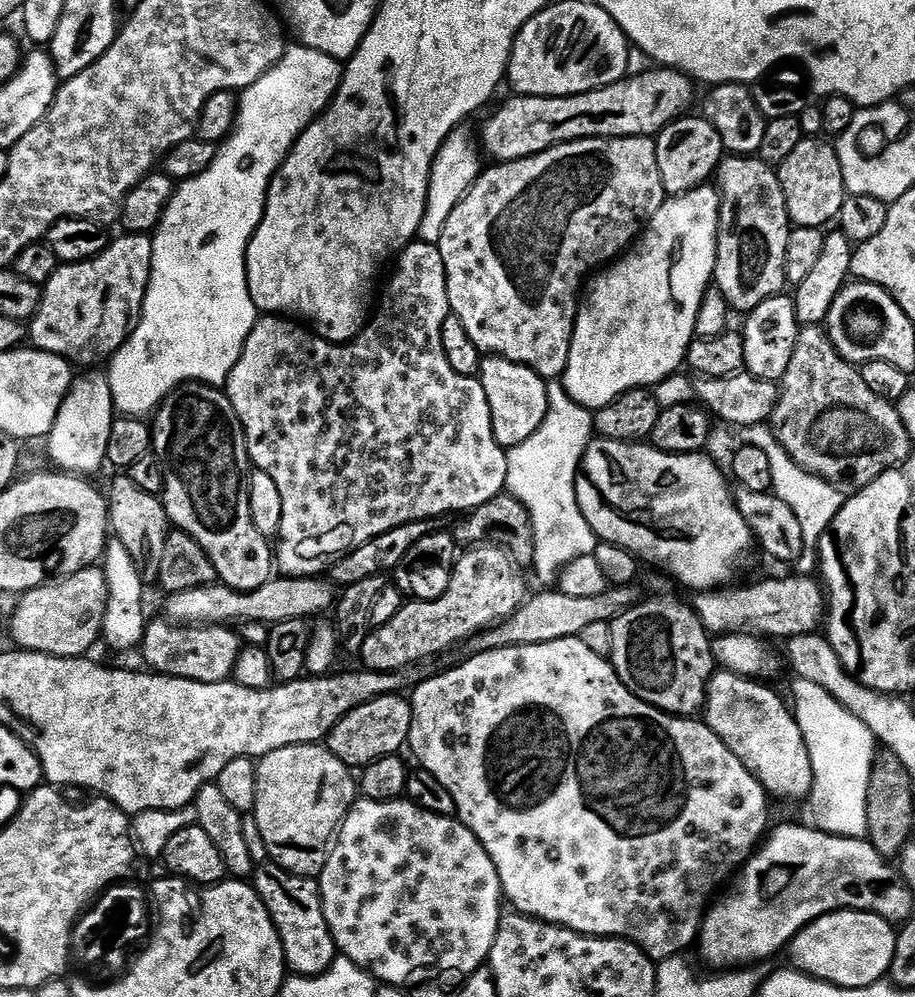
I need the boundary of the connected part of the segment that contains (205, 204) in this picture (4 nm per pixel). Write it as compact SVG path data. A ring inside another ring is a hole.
M303 46L285 47L284 57L258 82L239 93L236 124L217 147L214 162L189 180L175 185L164 216L152 236L150 282L140 308L140 318L128 334L128 340L107 361L106 375L117 413L148 418L160 403L183 384L199 382L213 386L228 383L230 370L244 349L250 330L254 330L258 310L250 298L248 285L248 244L258 230L268 201L268 187L284 159L296 145L296 139L332 102L340 88L341 61Z

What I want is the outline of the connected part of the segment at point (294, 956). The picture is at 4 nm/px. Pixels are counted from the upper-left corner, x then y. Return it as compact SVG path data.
M264 862L254 873L254 887L278 930L287 971L297 976L321 976L328 971L338 953L330 926L326 926L319 883L311 876L294 874L281 864Z

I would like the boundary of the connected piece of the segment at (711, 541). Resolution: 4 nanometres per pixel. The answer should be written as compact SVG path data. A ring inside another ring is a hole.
M593 439L587 450L584 452L584 463L582 471L576 478L576 493L578 494L578 506L582 510L582 514L586 518L586 522L590 522L590 526L596 532L597 537L603 543L617 544L626 550L630 550L645 565L657 564L660 568L665 568L672 576L677 576L686 587L692 588L693 593L710 592L721 586L727 585L728 580L736 572L735 560L740 560L744 556L744 551L754 544L754 535L746 518L742 516L738 506L733 489L730 487L729 477L708 457L708 454L674 454L673 452L663 452L657 448L653 448L648 442L618 442L617 440L601 440Z

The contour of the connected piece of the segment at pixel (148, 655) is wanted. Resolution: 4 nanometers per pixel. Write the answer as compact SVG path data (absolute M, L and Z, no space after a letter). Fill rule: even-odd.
M167 618L149 619L144 626L144 660L153 672L161 672L163 676L177 676L194 682L222 682L232 680L232 671L238 662L238 654L242 647L237 629L222 624L177 624Z

